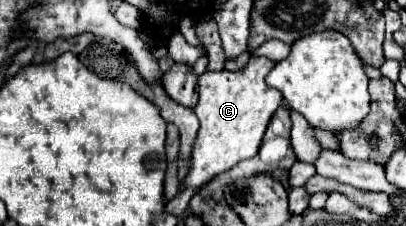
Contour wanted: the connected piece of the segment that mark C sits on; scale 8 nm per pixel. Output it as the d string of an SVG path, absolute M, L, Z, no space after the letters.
M251 56L237 72L219 70L199 76L199 102L193 112L197 114L201 128L193 146L193 168L185 178L185 186L201 188L213 176L233 168L239 160L257 154L265 128L283 100L279 90L265 84L265 76L273 66L275 62L265 56Z

